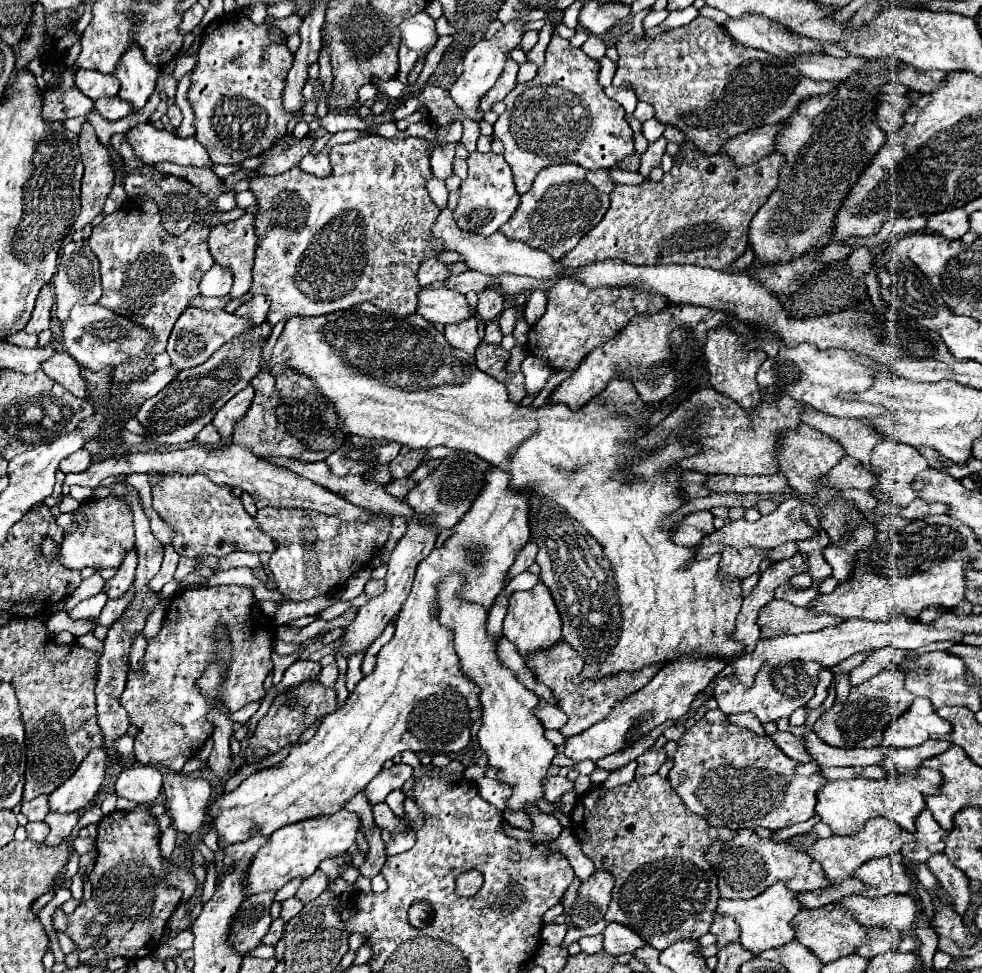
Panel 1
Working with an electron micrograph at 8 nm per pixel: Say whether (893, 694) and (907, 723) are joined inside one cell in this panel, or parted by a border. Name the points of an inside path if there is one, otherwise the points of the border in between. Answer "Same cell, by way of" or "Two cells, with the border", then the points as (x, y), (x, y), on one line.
Two cells, with the border (882, 745), (884, 732), (898, 716), (905, 714), (905, 711), (909, 710), (909, 707), (912, 706), (917, 697)

